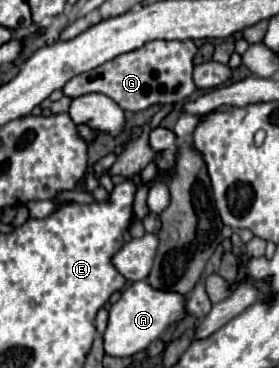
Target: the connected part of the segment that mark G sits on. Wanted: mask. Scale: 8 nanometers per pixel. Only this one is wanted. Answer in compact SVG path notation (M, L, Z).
M154 40L146 42L138 50L120 54L118 58L90 70L84 74L74 76L62 92L70 98L78 98L84 94L100 92L110 96L122 110L144 110L150 104L180 104L188 96L196 92L192 82L192 68L194 68L194 54L196 44L192 40Z

